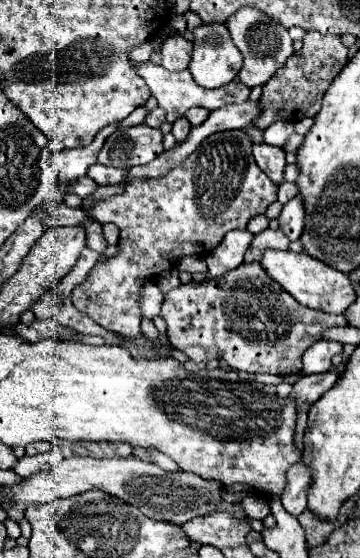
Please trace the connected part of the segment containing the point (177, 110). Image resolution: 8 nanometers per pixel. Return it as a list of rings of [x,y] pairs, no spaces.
[[[152,61],[138,63],[138,65],[134,65],[134,69],[136,69],[136,73],[146,81],[150,93],[158,99],[158,107],[166,111],[166,121],[168,121],[168,123],[174,123],[176,119],[180,119],[180,117],[184,115],[184,111],[190,109],[190,107],[204,107],[204,109],[208,109],[208,111],[214,111],[214,109],[220,109],[220,107],[224,107],[224,105],[228,105],[228,103],[242,103],[242,101],[246,101],[248,95],[250,95],[250,87],[246,87],[244,83],[236,83],[236,81],[230,81],[230,83],[226,83],[224,87],[218,87],[218,89],[208,91],[208,89],[200,87],[200,85],[192,79],[192,75],[190,75],[188,69],[184,69],[184,71],[174,71],[174,73],[172,73],[172,71],[164,69],[162,65],[154,65]]]

